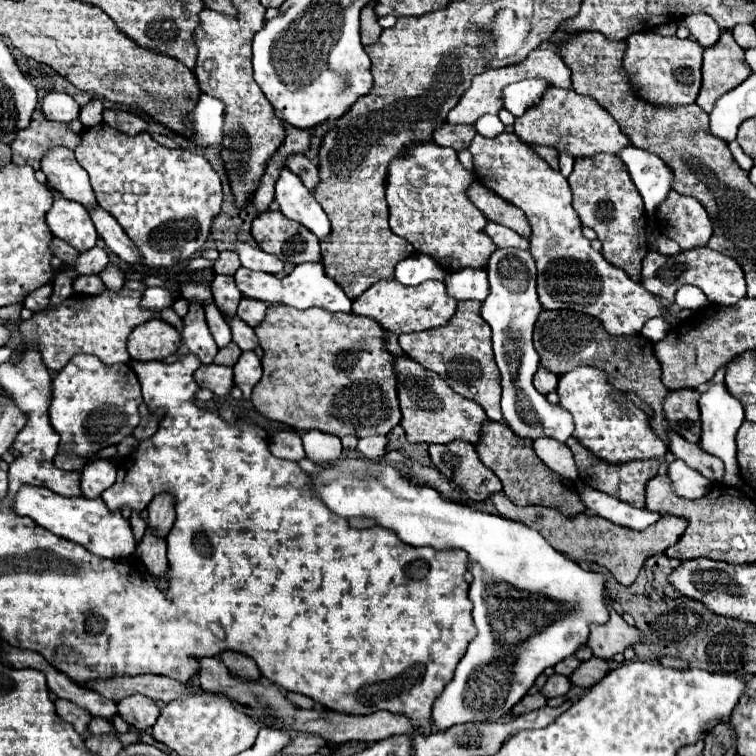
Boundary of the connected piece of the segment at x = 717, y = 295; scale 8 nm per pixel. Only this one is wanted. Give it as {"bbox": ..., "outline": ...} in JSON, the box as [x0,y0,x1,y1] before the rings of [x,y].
{"bbox":[640,247,746,305],"outline":[[[708,247],[682,251],[674,257],[666,257],[666,255],[660,255],[658,251],[650,251],[642,263],[642,281],[640,283],[652,295],[668,299],[668,303],[674,303],[674,295],[682,285],[700,287],[704,291],[704,295],[708,297],[708,301],[716,303],[716,305],[736,305],[746,295],[746,283],[744,283],[744,273],[742,273],[740,265],[734,259],[730,259],[718,251],[712,251]]]}

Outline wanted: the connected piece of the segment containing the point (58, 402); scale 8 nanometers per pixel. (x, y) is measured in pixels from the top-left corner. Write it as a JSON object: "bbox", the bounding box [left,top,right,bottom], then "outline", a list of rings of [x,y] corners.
{"bbox":[50,355,142,457],"outline":[[[76,355],[72,361],[56,373],[52,383],[52,403],[50,403],[50,423],[60,435],[60,444],[71,453],[80,457],[92,457],[100,449],[118,445],[124,437],[128,437],[138,425],[138,403],[142,403],[140,381],[130,365],[104,365],[94,355]]]}

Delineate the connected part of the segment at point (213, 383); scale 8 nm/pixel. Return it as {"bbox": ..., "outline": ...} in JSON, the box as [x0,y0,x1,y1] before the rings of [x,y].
{"bbox":[194,365,234,397],"outline":[[[202,365],[196,369],[194,379],[200,387],[210,389],[214,395],[224,397],[230,393],[230,389],[234,387],[234,377],[232,377],[232,367],[224,367],[224,365]]]}

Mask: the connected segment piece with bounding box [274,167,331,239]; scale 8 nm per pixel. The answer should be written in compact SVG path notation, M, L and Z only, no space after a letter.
M282 167L280 177L276 181L276 197L274 201L278 203L280 211L292 219L304 225L304 217L312 219L306 229L310 229L318 239L324 239L331 231L331 224L324 210L314 199L310 191L304 189L304 183L294 175L290 169Z

